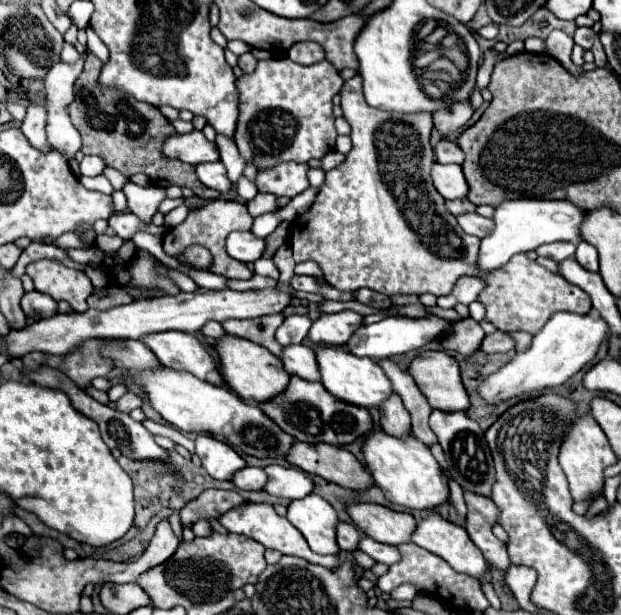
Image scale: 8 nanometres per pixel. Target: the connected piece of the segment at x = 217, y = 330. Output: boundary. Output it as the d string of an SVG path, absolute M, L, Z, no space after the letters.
M207 322L207 324L201 328L201 332L203 332L207 338L213 338L213 340L219 340L219 338L225 336L225 330L223 330L223 326L221 326L219 322Z

